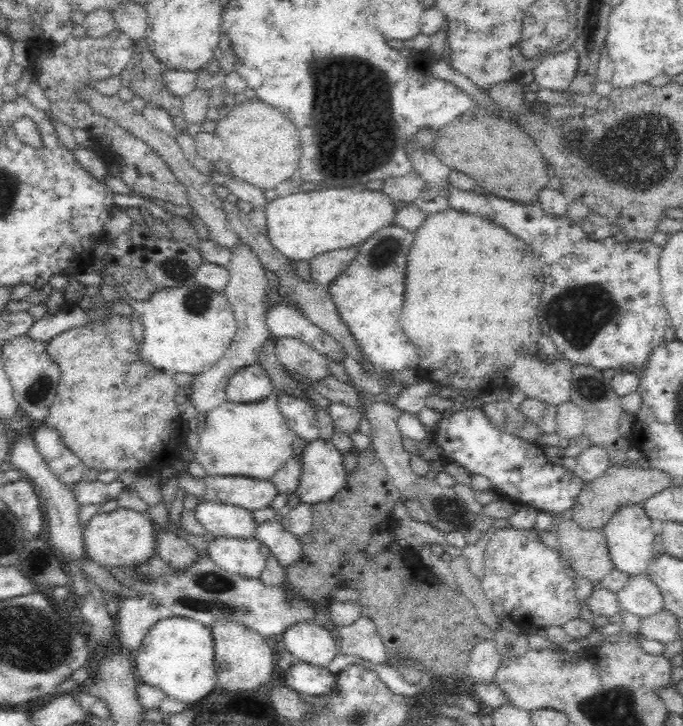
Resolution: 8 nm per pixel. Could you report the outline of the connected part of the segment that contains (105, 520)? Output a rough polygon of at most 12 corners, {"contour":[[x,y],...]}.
{"contour":[[147,512],[96,513],[82,531],[108,570],[158,556]]}

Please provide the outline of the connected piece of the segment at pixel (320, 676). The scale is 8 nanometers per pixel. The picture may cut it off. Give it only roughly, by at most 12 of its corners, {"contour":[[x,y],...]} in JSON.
{"contour":[[298,661],[284,672],[288,688],[304,696],[331,694],[337,675]]}

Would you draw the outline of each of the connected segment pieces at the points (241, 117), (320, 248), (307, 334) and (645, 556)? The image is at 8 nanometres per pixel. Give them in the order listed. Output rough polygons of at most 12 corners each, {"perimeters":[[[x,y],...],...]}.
{"perimeters":[[[257,98],[211,128],[232,176],[270,190],[296,175],[299,129]],[[362,185],[267,202],[287,259],[360,246],[398,206]],[[267,304],[273,337],[292,337],[342,362],[344,350],[290,304]],[[627,505],[602,528],[616,571],[642,575],[658,540],[644,506]]]}

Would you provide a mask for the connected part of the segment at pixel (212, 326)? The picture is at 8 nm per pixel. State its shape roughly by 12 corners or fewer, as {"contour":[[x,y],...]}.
{"contour":[[202,285],[128,300],[139,355],[197,375],[236,336],[226,295]]}

